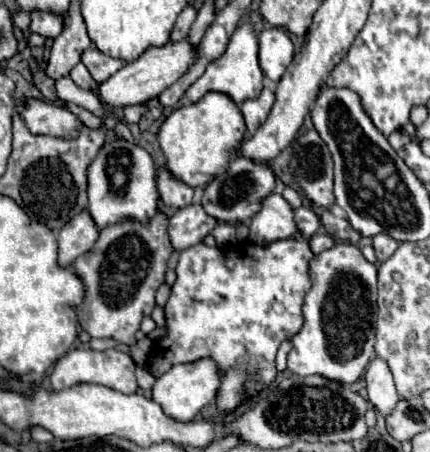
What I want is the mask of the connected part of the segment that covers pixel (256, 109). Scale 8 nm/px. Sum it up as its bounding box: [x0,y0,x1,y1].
[241,88,275,134]

